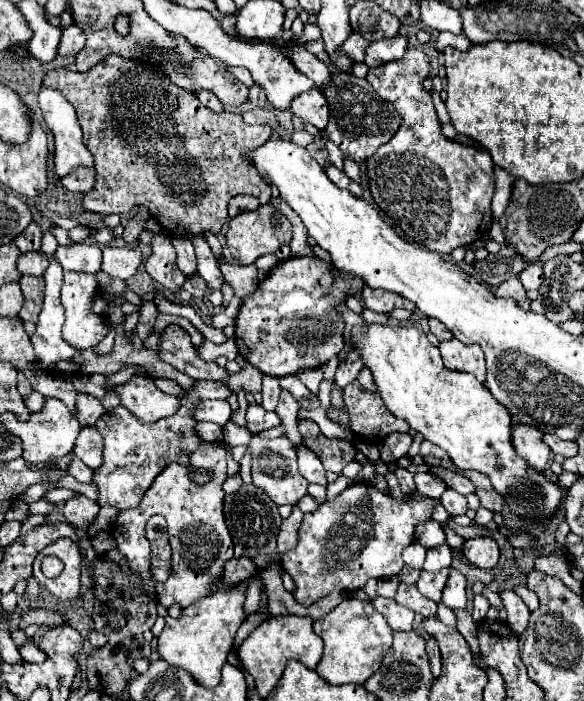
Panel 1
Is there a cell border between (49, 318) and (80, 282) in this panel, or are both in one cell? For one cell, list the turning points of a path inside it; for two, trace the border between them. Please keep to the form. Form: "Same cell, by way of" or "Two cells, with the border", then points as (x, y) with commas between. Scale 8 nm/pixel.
Two cells, with the border (63, 270), (60, 301), (65, 309), (65, 321), (61, 334), (64, 341), (78, 351)

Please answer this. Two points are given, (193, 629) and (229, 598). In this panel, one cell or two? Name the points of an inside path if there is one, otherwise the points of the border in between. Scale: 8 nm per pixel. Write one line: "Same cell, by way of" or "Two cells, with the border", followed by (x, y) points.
Same cell, by way of (213, 615)

